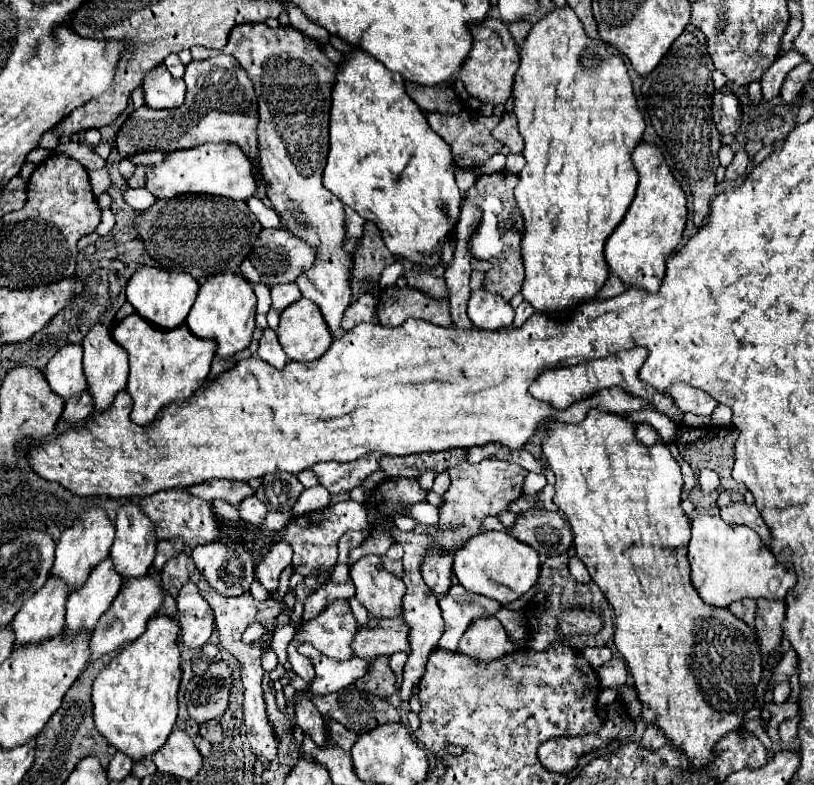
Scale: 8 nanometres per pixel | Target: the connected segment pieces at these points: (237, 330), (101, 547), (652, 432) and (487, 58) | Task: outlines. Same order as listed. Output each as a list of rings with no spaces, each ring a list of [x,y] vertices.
[[[239,273],[213,275],[207,279],[187,315],[187,327],[199,339],[211,339],[217,343],[215,355],[219,359],[229,359],[239,351],[245,351],[251,343],[255,331],[255,293],[251,283],[247,283]]]
[[[89,509],[87,515],[83,515],[83,519],[79,519],[79,523],[75,523],[75,527],[69,527],[67,531],[63,531],[63,535],[57,543],[57,549],[55,549],[55,563],[51,567],[51,577],[65,581],[69,591],[77,591],[79,587],[83,587],[89,573],[103,559],[107,559],[109,549],[113,545],[113,535],[115,535],[115,527],[107,519],[105,511]]]
[[[639,423],[635,427],[635,437],[643,443],[643,445],[655,445],[657,439],[661,439],[661,435],[657,433],[657,429],[653,429],[649,423]]]
[[[487,17],[483,23],[475,25],[471,33],[473,33],[473,49],[469,59],[465,61],[465,67],[461,67],[459,77],[465,83],[469,95],[477,97],[483,103],[505,105],[513,93],[513,77],[519,67],[519,53],[515,41],[507,25],[495,17]]]

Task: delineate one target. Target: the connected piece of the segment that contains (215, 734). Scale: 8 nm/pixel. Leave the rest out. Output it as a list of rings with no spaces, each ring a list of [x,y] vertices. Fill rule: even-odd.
[[[207,721],[207,723],[203,723],[201,729],[199,729],[199,733],[211,745],[219,745],[223,741],[223,731],[221,731],[221,723],[219,721]]]

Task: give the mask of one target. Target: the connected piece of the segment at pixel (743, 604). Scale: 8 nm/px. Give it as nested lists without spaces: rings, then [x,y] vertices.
[[[743,599],[743,601],[731,603],[729,611],[731,611],[735,617],[743,619],[747,625],[751,625],[751,627],[755,625],[755,613],[757,613],[757,605],[755,605],[755,601],[751,601],[751,599]]]

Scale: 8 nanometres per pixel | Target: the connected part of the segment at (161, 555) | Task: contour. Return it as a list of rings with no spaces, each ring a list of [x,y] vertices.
[[[175,539],[175,541],[159,541],[157,543],[157,553],[155,553],[155,561],[153,561],[153,569],[157,573],[161,573],[165,561],[169,561],[171,557],[177,557],[183,551],[183,541]]]

